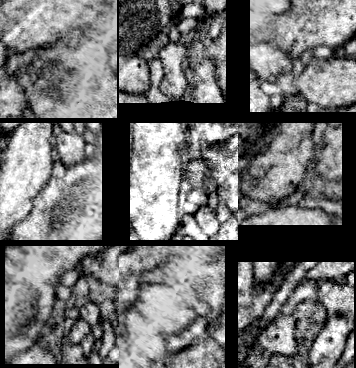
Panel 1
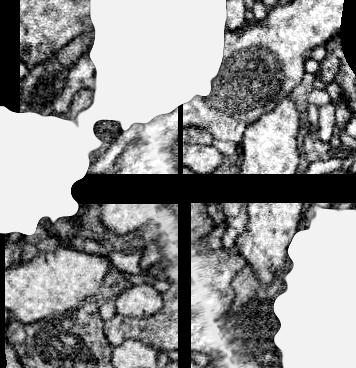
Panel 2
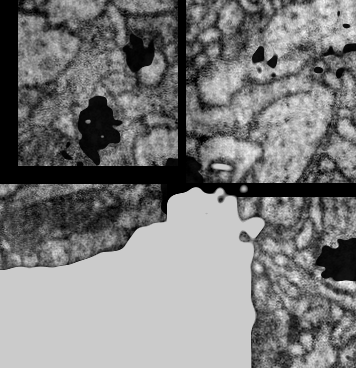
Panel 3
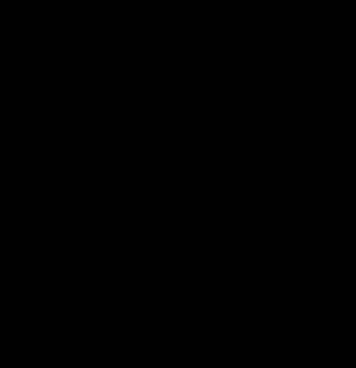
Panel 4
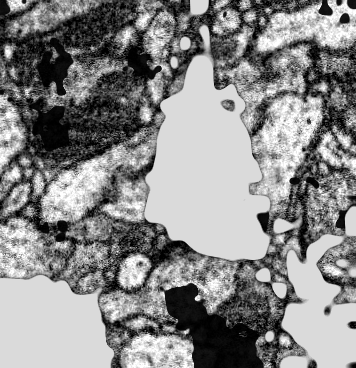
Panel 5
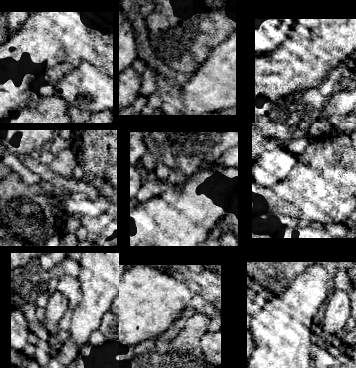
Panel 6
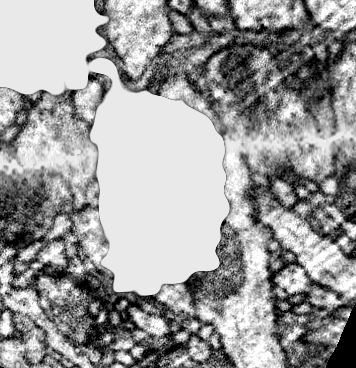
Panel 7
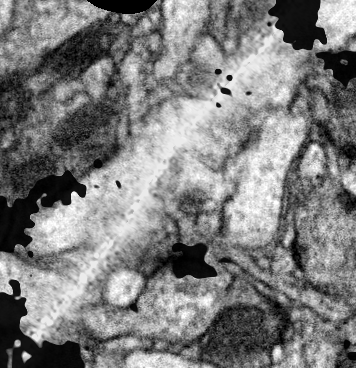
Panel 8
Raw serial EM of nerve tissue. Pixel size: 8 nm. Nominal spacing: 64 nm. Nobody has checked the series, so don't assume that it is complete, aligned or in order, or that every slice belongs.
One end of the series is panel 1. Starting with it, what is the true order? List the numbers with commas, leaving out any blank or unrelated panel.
1, 2, 7, 6, 8, 5, 3

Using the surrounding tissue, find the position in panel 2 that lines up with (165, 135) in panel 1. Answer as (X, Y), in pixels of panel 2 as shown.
(278, 151)

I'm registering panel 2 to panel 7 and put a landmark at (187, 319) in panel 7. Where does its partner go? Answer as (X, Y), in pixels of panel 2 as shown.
(307, 88)

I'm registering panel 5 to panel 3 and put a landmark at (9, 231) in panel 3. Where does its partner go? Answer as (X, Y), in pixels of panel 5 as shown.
(21, 52)

